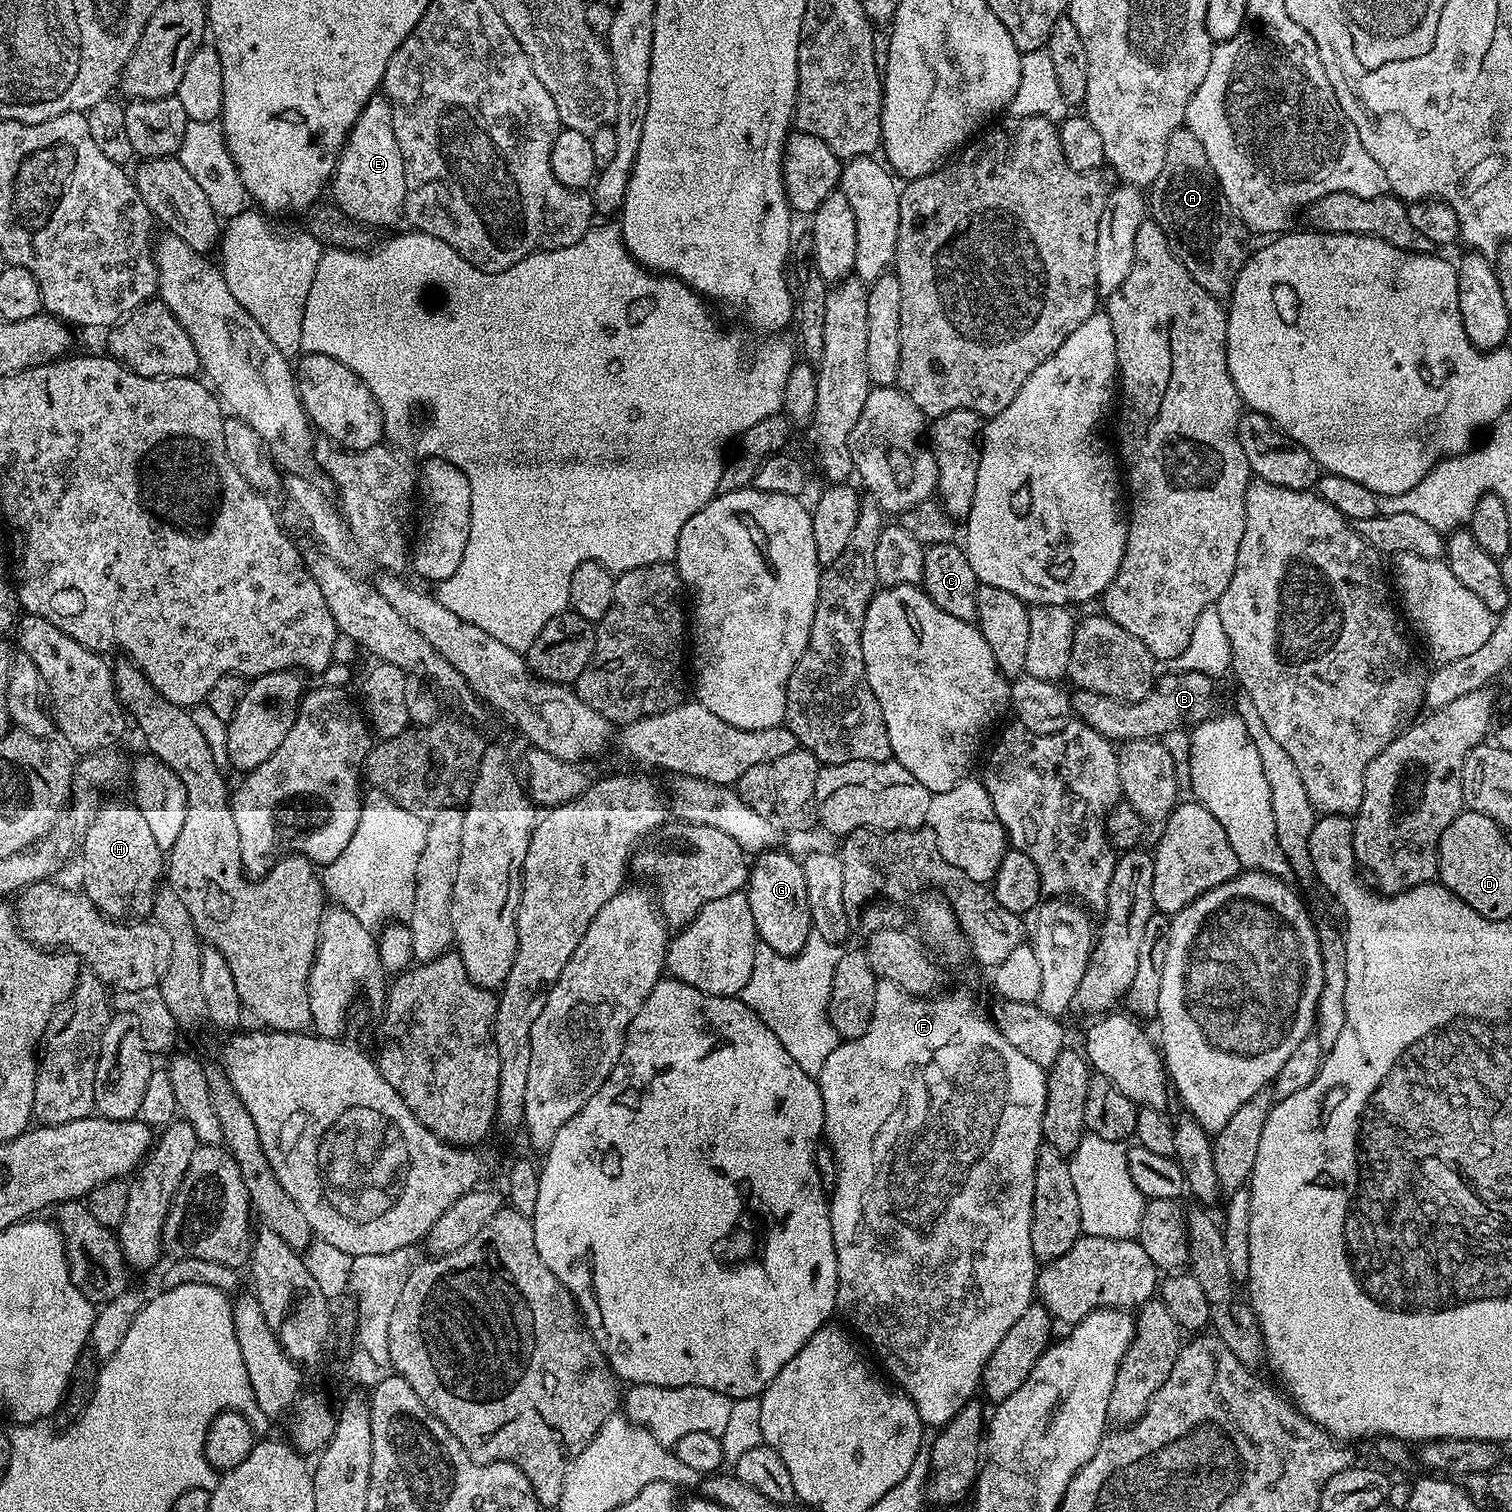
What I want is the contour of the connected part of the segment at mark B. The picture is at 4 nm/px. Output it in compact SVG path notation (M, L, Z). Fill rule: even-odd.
M1172 670L1169 676L1161 675L1146 694L1133 704L1122 704L1106 694L1076 690L1071 693L1072 711L1098 734L1113 742L1163 738L1167 732L1175 732L1185 726L1200 724L1213 715L1212 684L1201 672ZM1188 724L1188 725L1184 725Z

